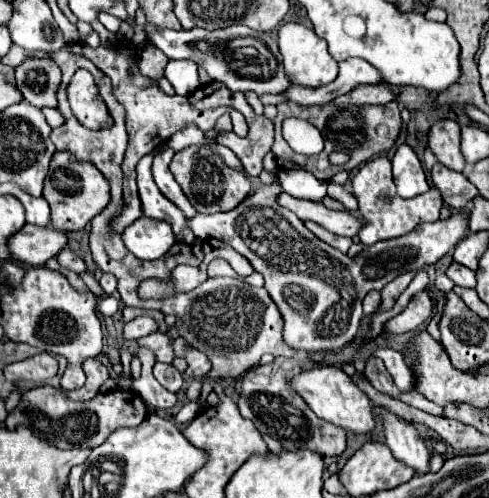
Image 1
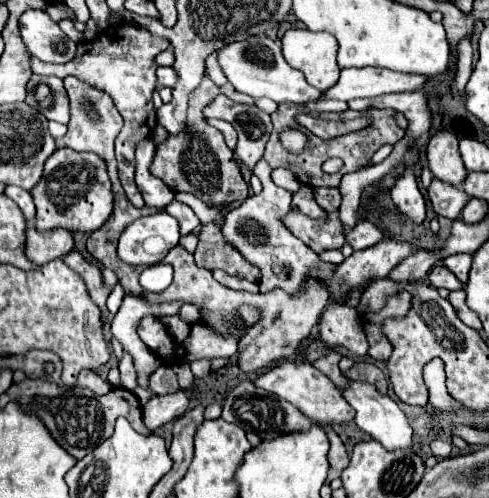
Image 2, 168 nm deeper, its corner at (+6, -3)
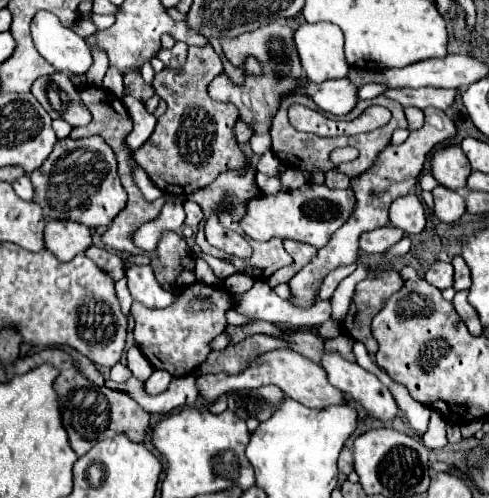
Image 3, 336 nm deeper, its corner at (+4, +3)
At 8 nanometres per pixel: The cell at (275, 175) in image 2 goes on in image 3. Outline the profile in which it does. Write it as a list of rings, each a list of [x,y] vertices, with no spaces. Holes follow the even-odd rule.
[[[267,152],[265,156],[261,156],[261,160],[257,164],[257,170],[267,174],[267,176],[279,176],[279,166],[281,166],[279,158],[275,158],[273,152]]]

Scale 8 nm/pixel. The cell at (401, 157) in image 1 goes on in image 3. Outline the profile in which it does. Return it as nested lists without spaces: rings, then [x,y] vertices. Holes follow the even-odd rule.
[[[409,192],[407,196],[397,198],[391,204],[391,224],[405,230],[407,234],[419,234],[425,228],[425,206],[423,200],[415,194]]]

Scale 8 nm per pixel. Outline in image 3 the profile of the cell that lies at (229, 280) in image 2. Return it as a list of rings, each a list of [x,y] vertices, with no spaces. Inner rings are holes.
[[[241,272],[231,274],[229,278],[223,280],[223,284],[227,286],[227,290],[231,290],[233,294],[237,294],[237,292],[247,292],[247,290],[253,286],[253,282],[255,282],[255,280],[253,280],[249,274],[241,274]]]

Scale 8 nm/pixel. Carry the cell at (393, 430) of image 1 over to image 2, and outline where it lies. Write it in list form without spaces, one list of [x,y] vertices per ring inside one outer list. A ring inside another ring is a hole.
[[[359,380],[349,382],[349,386],[343,388],[341,394],[355,410],[355,424],[361,430],[365,430],[367,434],[371,434],[371,438],[379,440],[387,450],[411,448],[411,426],[409,426],[403,410],[387,394],[381,394],[373,384],[359,382]]]

